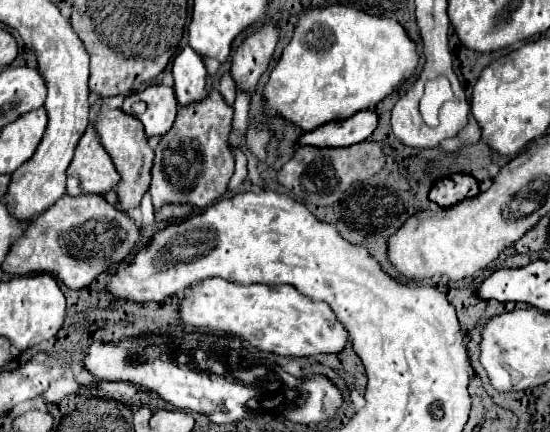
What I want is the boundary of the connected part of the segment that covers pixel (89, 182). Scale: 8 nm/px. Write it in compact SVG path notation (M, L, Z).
M87 127L75 147L73 161L67 169L67 193L69 195L101 195L115 189L119 173L111 163L109 153L99 141L95 127Z

